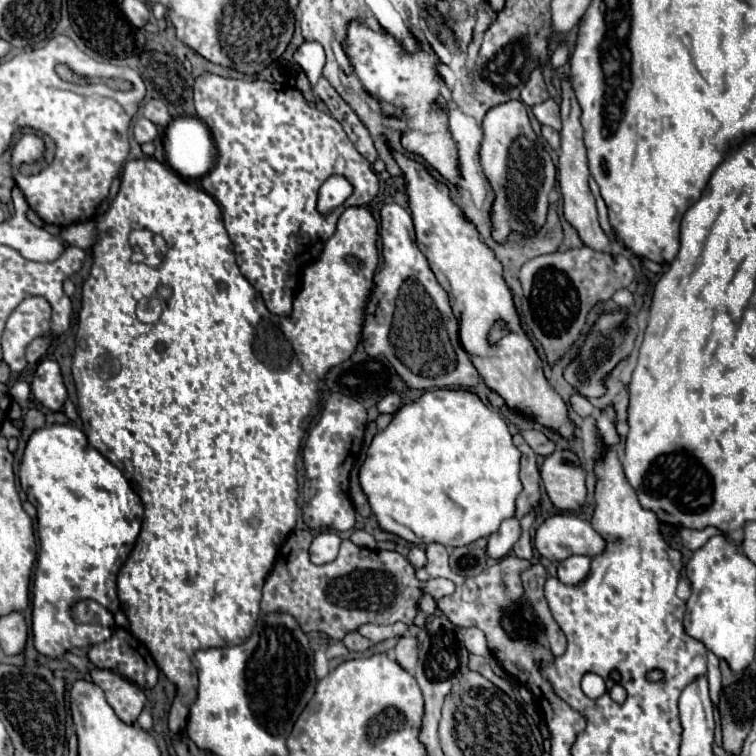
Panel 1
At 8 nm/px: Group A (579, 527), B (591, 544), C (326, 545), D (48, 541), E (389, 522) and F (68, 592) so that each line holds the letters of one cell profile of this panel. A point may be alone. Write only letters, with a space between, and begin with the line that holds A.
A B
C
D F
E

